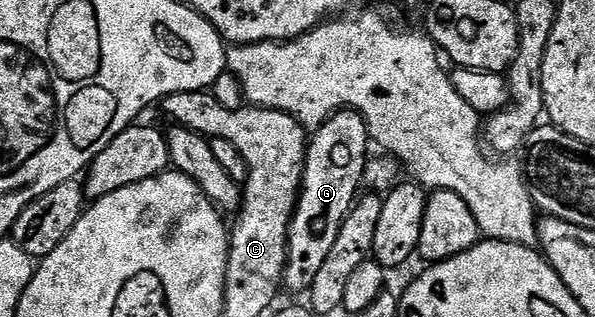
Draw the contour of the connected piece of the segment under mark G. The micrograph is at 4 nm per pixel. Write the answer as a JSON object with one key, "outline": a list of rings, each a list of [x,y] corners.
{"outline":[[[343,108],[313,131],[306,148],[306,167],[302,173],[302,191],[298,194],[298,206],[290,221],[286,271],[282,277],[285,289],[298,294],[309,291],[316,280],[328,251],[336,236],[340,236],[342,222],[350,215],[360,191],[366,171],[368,151],[372,139],[366,122],[355,110]]]}

